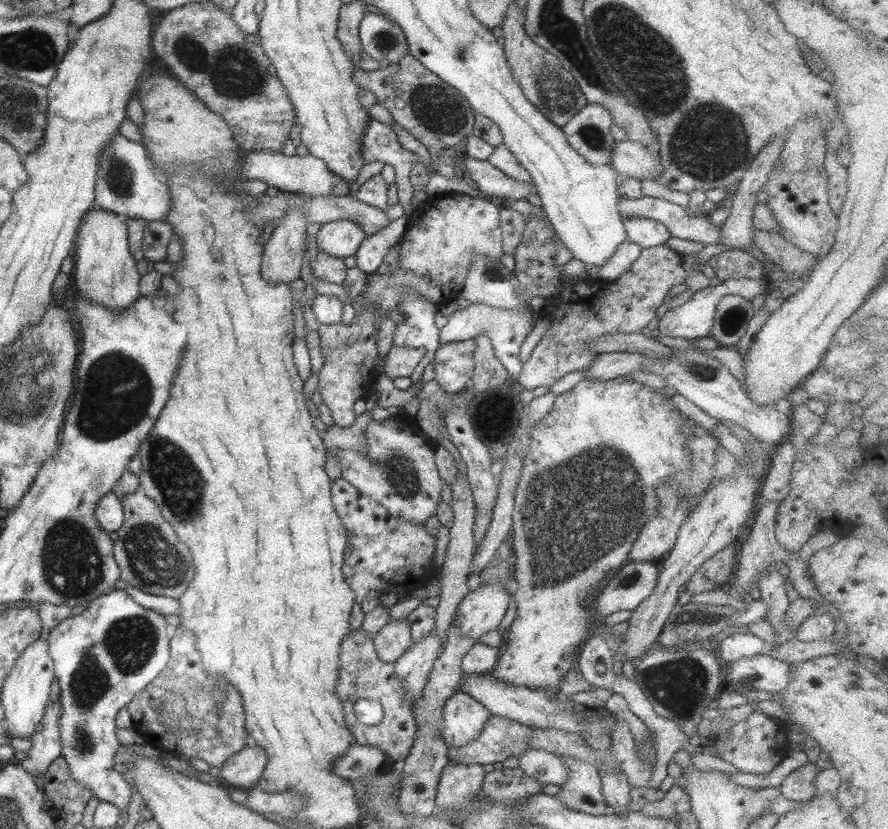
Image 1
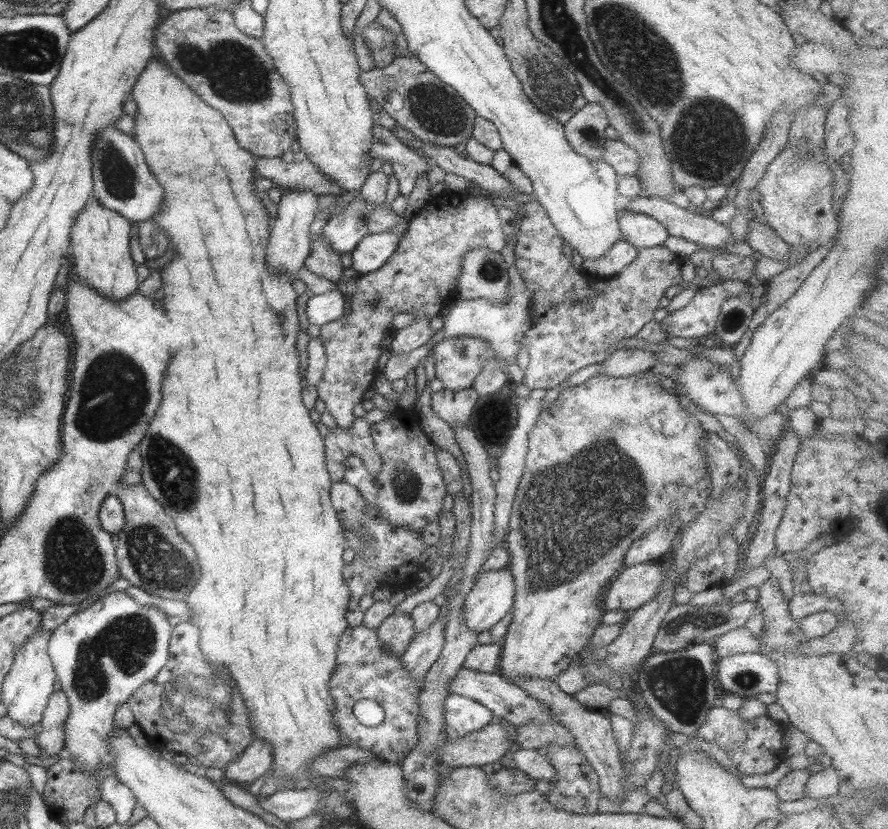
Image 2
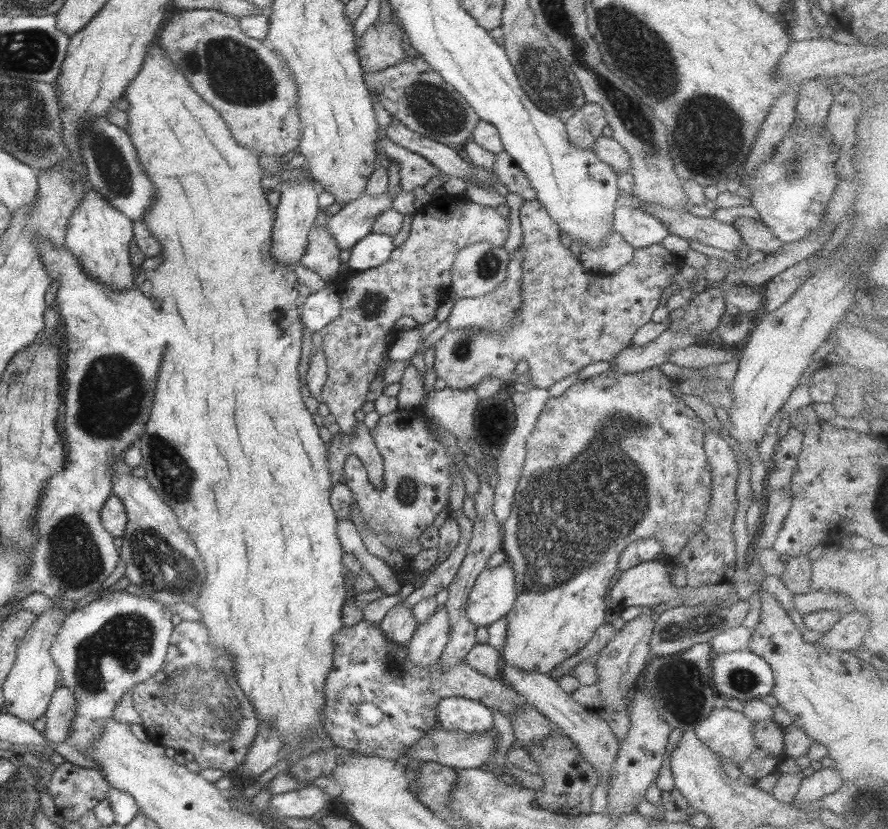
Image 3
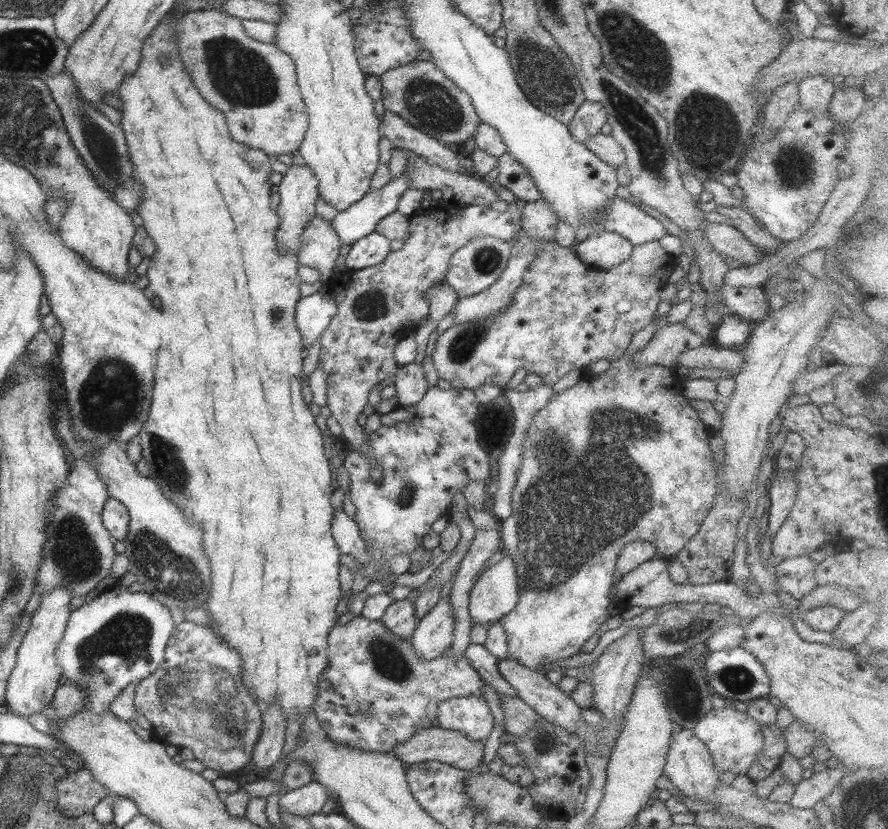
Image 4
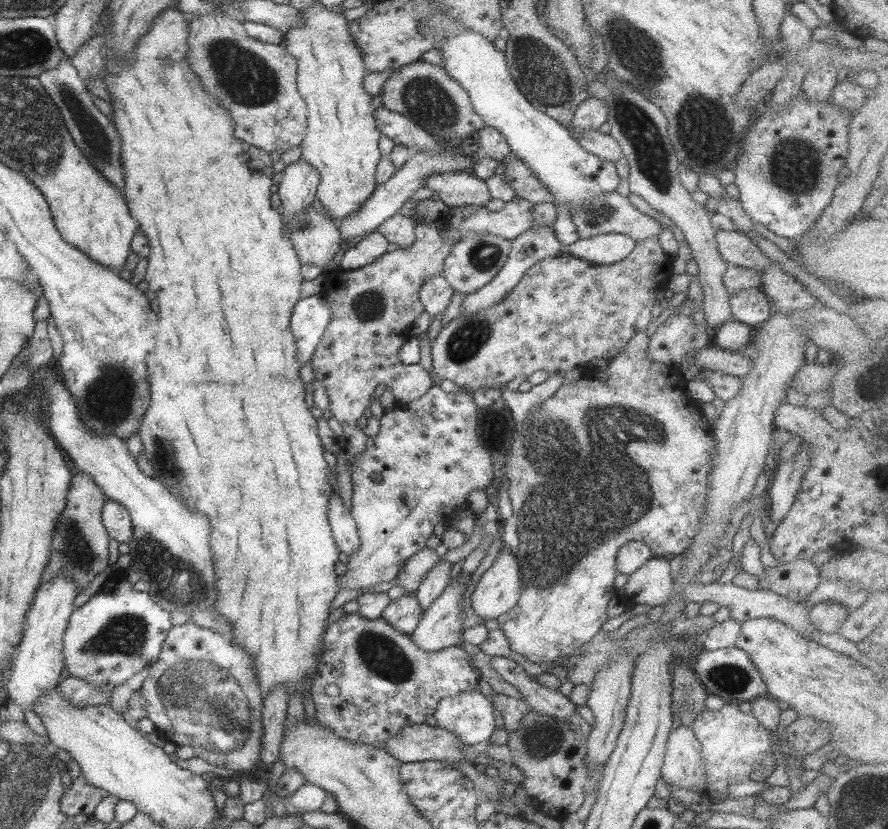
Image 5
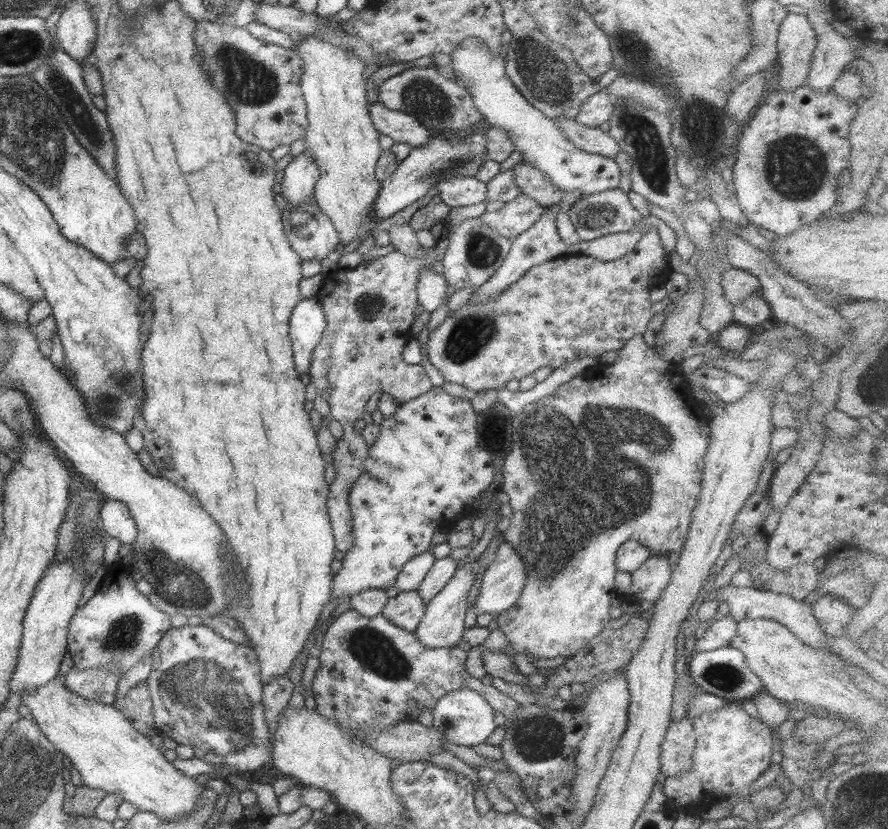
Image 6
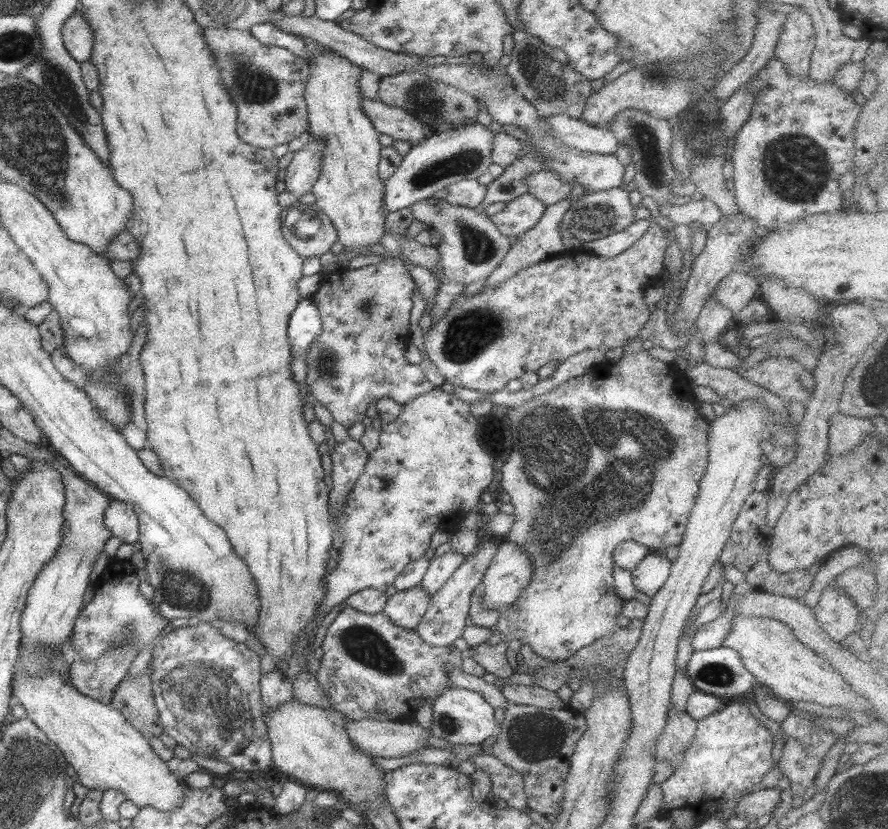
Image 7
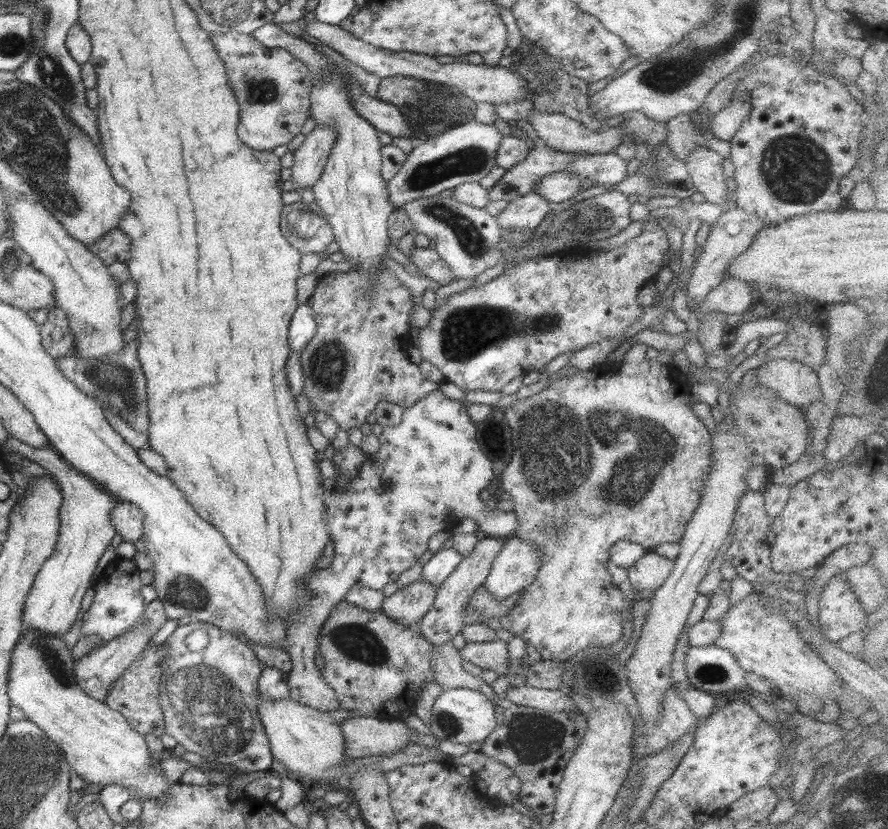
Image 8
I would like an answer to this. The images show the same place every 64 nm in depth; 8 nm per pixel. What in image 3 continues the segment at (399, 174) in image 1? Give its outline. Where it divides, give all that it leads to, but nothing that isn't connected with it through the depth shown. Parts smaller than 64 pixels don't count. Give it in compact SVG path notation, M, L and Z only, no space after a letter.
M379 131L379 139L377 140L377 151L379 154L386 154L388 158L394 162L398 162L400 167L401 190L405 193L413 192L420 186L426 186L430 180L440 179L440 182L446 182L451 178L441 172L441 170L428 162L426 158L420 154L406 150L392 142L385 131Z

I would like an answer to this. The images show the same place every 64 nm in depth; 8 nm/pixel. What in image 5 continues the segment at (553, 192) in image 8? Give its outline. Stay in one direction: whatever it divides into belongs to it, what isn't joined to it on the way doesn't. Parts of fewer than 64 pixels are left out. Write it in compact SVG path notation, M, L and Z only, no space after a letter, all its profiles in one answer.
M512 152L501 161L500 167L508 184L516 189L516 196L534 205L543 203L554 205L556 203L554 196L550 194L547 186L543 185L537 174L534 174L534 171Z

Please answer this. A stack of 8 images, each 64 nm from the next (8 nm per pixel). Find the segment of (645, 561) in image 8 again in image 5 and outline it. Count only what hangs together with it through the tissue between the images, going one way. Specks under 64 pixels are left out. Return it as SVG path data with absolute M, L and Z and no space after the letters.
M654 556L646 564L643 564L636 572L629 575L625 590L618 592L619 597L630 596L636 604L648 604L651 607L661 608L663 602L666 602L674 595L682 595L687 597L689 602L715 602L720 606L726 606L730 609L731 618L735 621L743 623L747 620L755 618L775 618L790 628L793 628L800 636L805 639L812 640L809 636L813 636L817 632L817 628L810 620L810 608L803 603L795 603L788 597L776 594L770 590L748 590L747 588L736 586L733 582L729 583L710 583L707 585L689 584L687 588L675 594L673 592L673 576L671 575L671 564L662 557Z

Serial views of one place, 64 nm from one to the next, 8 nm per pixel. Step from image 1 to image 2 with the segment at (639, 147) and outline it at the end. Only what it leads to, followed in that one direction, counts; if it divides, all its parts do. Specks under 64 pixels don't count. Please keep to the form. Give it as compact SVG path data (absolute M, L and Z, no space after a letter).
M606 139L601 158L616 171L619 177L637 176L639 171L638 155L622 141Z

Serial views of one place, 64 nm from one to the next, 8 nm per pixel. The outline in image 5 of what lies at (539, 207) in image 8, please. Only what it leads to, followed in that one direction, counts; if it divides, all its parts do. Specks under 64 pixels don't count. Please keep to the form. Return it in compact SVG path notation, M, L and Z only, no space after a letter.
M516 196L500 211L489 211L486 207L480 207L468 217L459 227L450 231L447 218L441 218L433 223L420 223L415 225L416 242L410 248L398 248L393 252L384 253L376 262L362 266L356 270L344 271L331 269L325 275L325 283L321 294L325 298L331 310L331 319L318 343L315 355L311 358L311 366L314 378L324 388L329 399L329 410L334 418L342 425L344 434L338 438L341 450L344 452L344 460L348 468L352 467L354 459L360 457L366 450L369 438L358 426L357 420L364 415L366 408L370 406L370 400L374 389L378 384L385 384L392 391L397 405L404 406L422 398L432 388L432 378L429 373L417 362L416 364L404 364L400 360L399 350L402 348L402 340L410 334L412 322L424 312L425 308L419 297L419 290L426 278L442 272L445 258L450 252L451 246L468 230L495 234L506 240L512 241L523 232L533 226L533 214L531 208L534 204Z

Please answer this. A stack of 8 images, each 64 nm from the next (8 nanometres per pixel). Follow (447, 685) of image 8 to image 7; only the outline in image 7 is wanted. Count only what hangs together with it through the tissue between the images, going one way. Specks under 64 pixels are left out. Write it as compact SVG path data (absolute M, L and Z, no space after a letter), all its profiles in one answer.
M460 667L448 669L448 679L450 679L449 686L480 693L486 699L486 702L489 702L495 709L504 708L506 710L507 706L511 704L500 689L488 684L483 678L467 674Z

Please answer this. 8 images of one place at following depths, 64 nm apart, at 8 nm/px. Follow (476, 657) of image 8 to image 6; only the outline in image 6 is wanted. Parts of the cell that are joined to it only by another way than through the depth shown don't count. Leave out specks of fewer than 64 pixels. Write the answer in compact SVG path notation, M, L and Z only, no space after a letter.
M486 649L481 654L481 660L487 675L500 678L506 682L520 685L522 688L532 687L528 685L526 675L517 667L514 667L512 659L504 651L491 651Z

